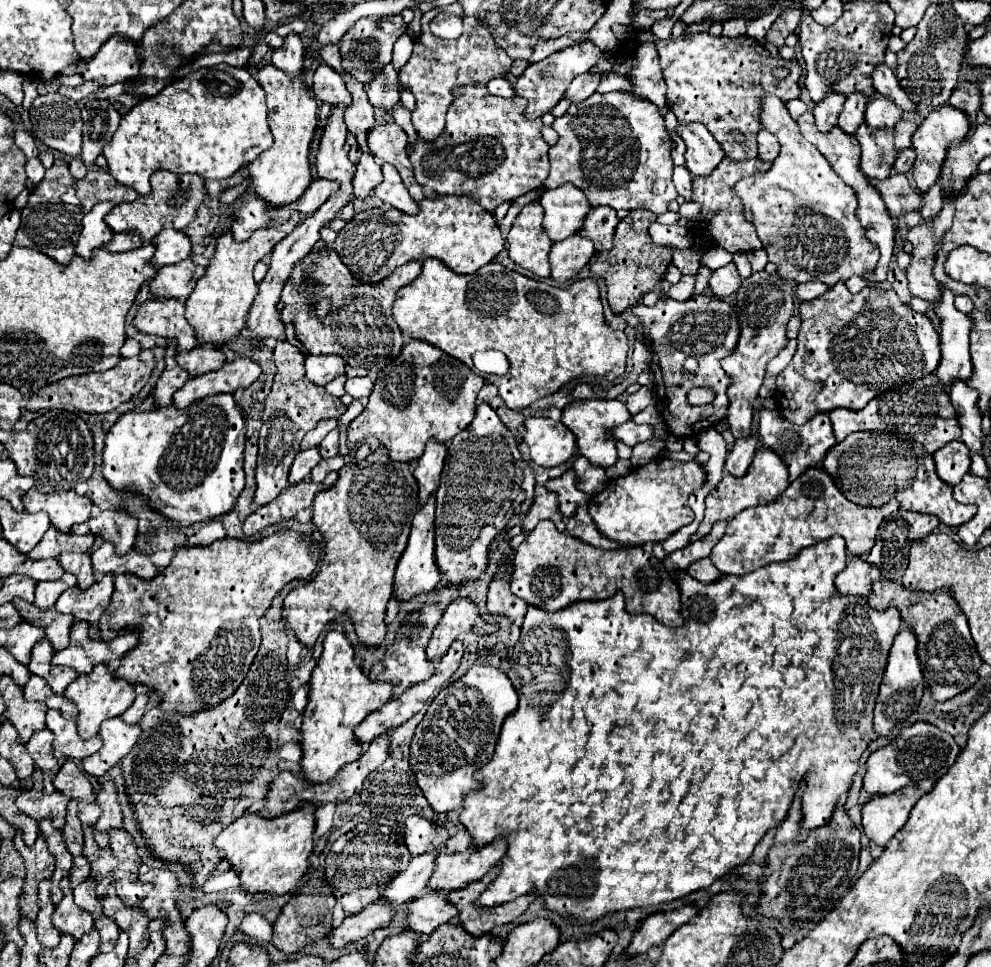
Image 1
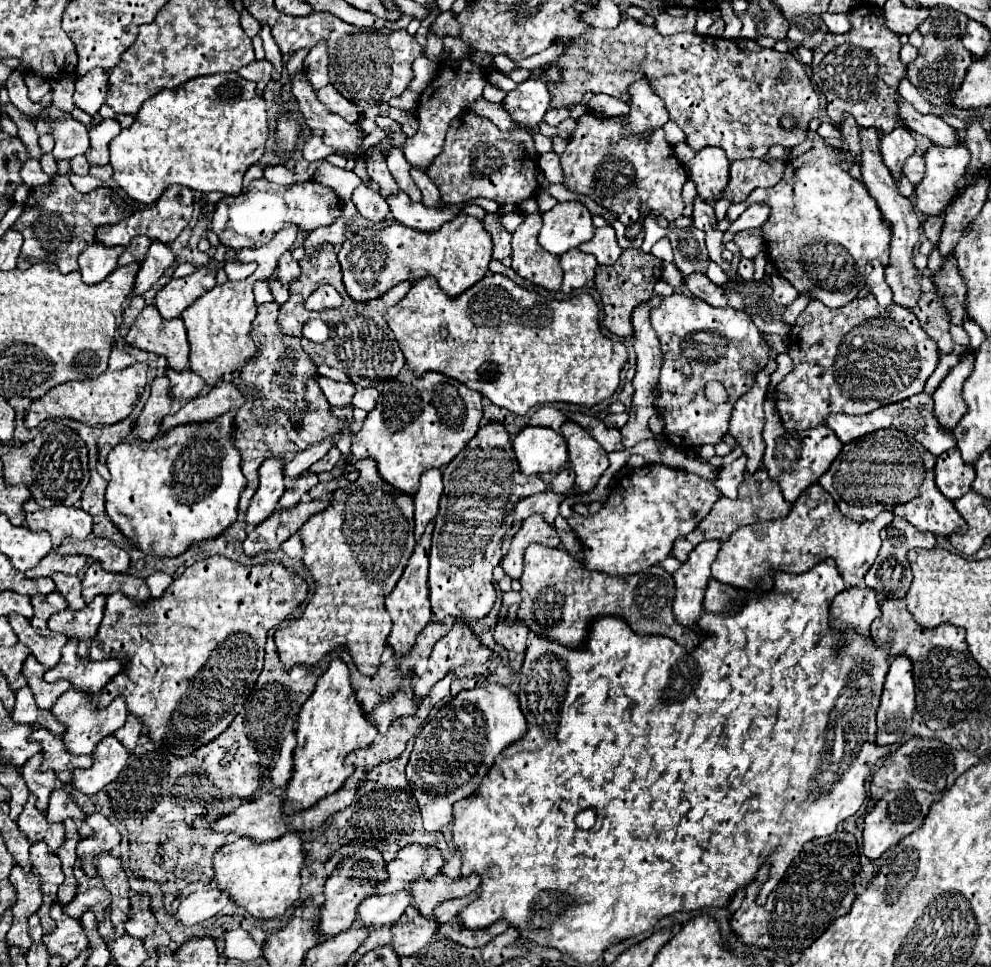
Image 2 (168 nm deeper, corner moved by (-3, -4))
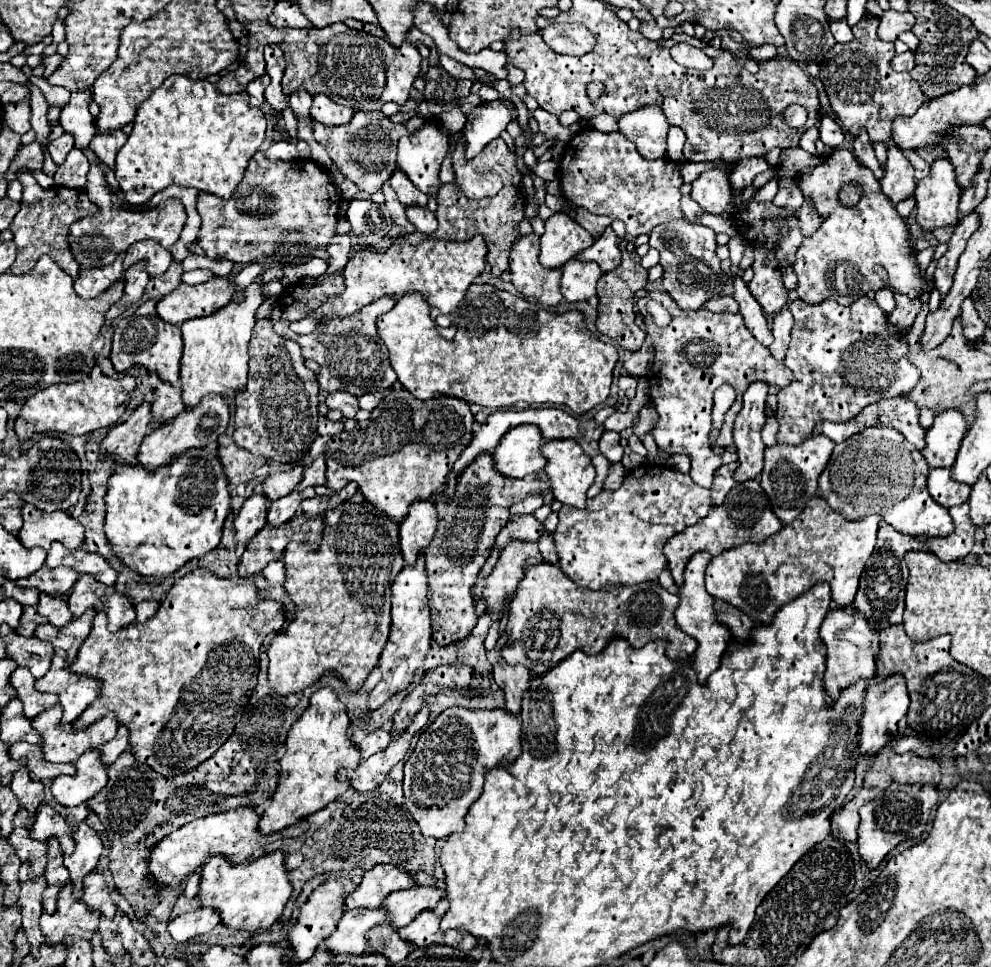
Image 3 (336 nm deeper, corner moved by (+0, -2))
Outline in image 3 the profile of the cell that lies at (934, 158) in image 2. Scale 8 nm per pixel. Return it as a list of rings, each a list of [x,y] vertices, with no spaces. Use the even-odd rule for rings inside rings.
[[[936,159],[932,171],[926,179],[918,181],[914,191],[916,199],[916,223],[922,231],[934,231],[938,227],[956,225],[960,221],[958,201],[960,187],[956,183],[956,173],[948,159]]]

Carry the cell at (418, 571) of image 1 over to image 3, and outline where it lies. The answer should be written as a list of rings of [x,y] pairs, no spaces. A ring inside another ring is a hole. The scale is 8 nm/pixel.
[[[420,555],[416,565],[404,567],[402,573],[392,583],[392,629],[390,629],[390,639],[378,661],[382,679],[368,695],[368,711],[376,711],[392,695],[400,693],[412,683],[414,671],[422,667],[430,651],[430,641],[432,641],[432,627],[430,627],[428,599],[426,599],[426,569],[424,569],[424,555]]]

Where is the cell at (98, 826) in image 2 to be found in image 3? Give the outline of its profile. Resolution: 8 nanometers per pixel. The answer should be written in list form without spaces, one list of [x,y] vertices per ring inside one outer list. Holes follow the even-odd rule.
[[[84,821],[78,823],[78,829],[74,833],[74,843],[76,843],[76,849],[72,855],[64,857],[64,865],[70,871],[70,881],[80,883],[90,871],[96,869],[100,853],[104,851],[104,843],[100,835]]]

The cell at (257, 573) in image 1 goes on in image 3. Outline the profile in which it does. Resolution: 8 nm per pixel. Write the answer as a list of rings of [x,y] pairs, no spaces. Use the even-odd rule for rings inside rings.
[[[196,569],[174,583],[160,603],[158,613],[146,623],[130,625],[118,633],[110,633],[106,623],[108,619],[96,613],[92,631],[70,665],[72,673],[94,677],[102,683],[98,701],[94,701],[72,727],[74,731],[82,731],[90,723],[100,721],[106,713],[114,713],[116,721],[130,731],[130,745],[136,761],[146,763],[164,777],[174,777],[202,765],[234,733],[244,711],[242,705],[248,699],[248,695],[240,693],[248,693],[248,687],[256,685],[258,649],[266,635],[282,629],[284,615],[282,605],[260,599],[254,585],[240,585],[216,577],[206,569]]]

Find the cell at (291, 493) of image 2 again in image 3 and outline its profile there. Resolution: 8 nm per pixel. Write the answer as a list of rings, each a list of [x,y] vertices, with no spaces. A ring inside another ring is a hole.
[[[306,489],[302,493],[294,491],[292,495],[286,495],[284,499],[278,499],[276,503],[270,503],[268,505],[268,517],[266,517],[268,525],[270,527],[280,527],[286,521],[290,521],[296,515],[296,511],[300,509],[300,503],[308,497],[314,497],[314,489]]]

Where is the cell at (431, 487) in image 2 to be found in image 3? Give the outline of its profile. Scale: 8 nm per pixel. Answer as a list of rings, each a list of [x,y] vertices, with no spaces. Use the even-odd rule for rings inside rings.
[[[430,501],[414,503],[408,517],[400,525],[400,551],[406,565],[414,565],[416,557],[430,545],[436,531],[438,515]]]

